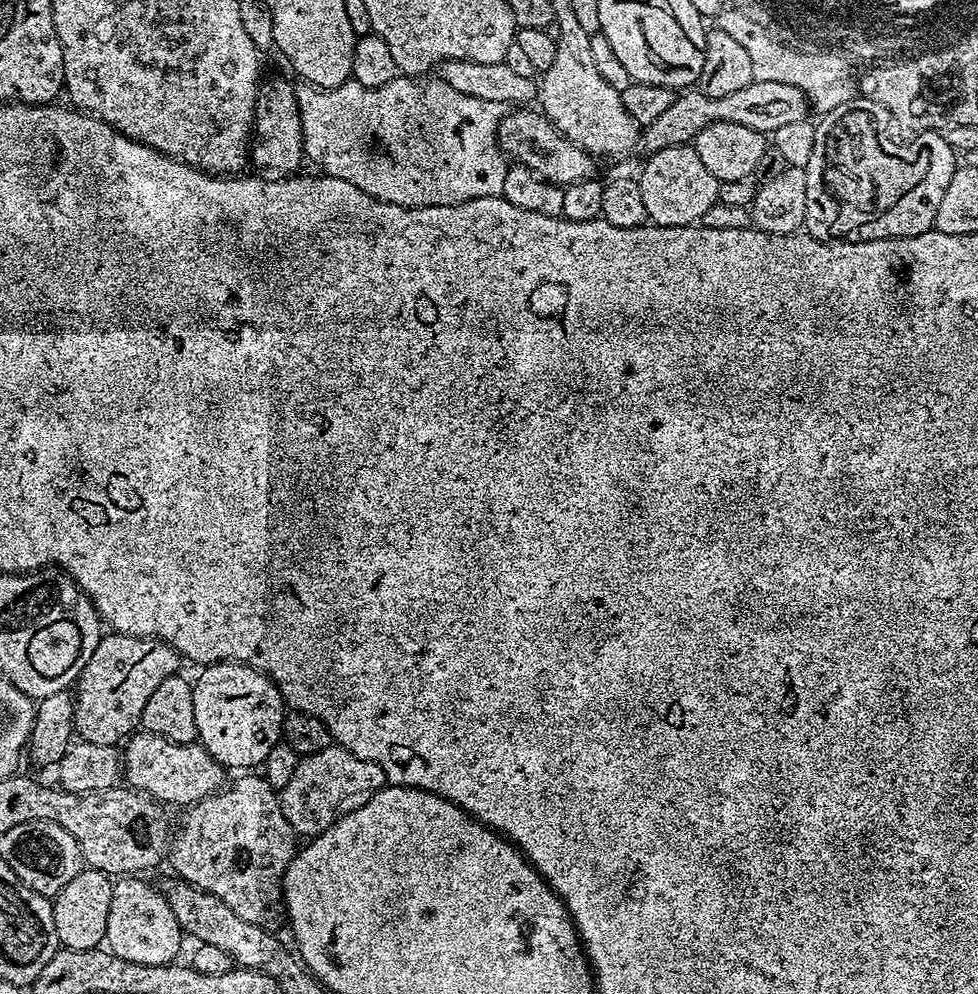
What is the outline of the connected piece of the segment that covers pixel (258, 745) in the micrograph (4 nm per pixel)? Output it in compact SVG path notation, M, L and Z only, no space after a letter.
M217 662L199 670L200 677L192 685L198 743L225 770L259 769L284 735L286 705L278 686L265 672L245 664Z

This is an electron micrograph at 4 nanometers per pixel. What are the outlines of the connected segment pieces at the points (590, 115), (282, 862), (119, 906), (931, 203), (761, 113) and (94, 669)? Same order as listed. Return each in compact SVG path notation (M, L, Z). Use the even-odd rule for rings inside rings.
M568 6L557 7L554 24L560 27L560 33L557 31L554 36L554 62L550 62L550 70L542 73L538 80L538 104L541 104L542 115L572 144L577 144L593 158L622 155L624 143L638 127L636 117L624 107L624 97L617 85L602 78L594 66L590 54L592 36L582 30L581 23L574 18L574 10Z
M260 774L237 776L240 777L233 784L231 781L223 790L199 800L185 811L188 813L180 820L180 837L177 840L175 837L174 847L170 852L170 864L172 860L172 868L180 875L178 877L183 883L204 892L212 892L225 903L231 904L234 912L246 922L263 925L272 930L286 912L284 875L298 851L298 837L290 822L286 822L286 814L282 814L277 789L271 788ZM240 836L261 836L264 839L264 876L248 861L248 856L240 845Z
M129 874L121 876L113 883L112 897L110 898L110 918L106 924L104 939L108 951L118 958L126 958L126 962L138 962L142 966L162 966L173 963L180 952L180 943L186 940L178 918L171 909L169 897L162 891L155 892L146 881L140 880L139 875Z
M876 98L871 100L848 100L845 104L836 104L821 120L815 121L814 148L810 150L810 162L806 162L806 214L802 225L803 231L816 240L825 242L870 242L871 240L897 240L910 238L923 232L933 231L938 214L938 206L942 202L942 194L946 194L946 186L950 186L950 178L958 167L957 153L948 145L947 139L939 132L920 132L905 134L898 130L898 125L890 113L879 104Z
M753 80L752 83L742 86L742 90L734 90L734 94L725 96L708 96L699 90L683 92L669 109L662 110L662 114L658 114L655 120L645 127L648 129L644 132L644 144L649 153L675 144L689 143L700 131L714 122L738 122L742 126L750 126L750 130L770 134L778 130L778 126L786 126L786 122L802 120L806 116L805 97L798 89L782 82Z
M101 635L94 654L90 656L89 662L77 680L74 688L76 706L74 728L81 741L116 746L120 744L119 740L127 741L141 727L142 712L146 710L146 704L153 697L154 690L158 690L158 686L162 686L166 678L177 675L181 671L182 657L179 652L166 644L166 650L156 650L150 656L146 656L140 662L140 666L132 670L128 680L124 680L118 686L114 694L112 688L108 690L108 684L106 684L106 650L110 648L110 644L112 644L112 635ZM158 664L160 664L160 672L158 668L154 668Z

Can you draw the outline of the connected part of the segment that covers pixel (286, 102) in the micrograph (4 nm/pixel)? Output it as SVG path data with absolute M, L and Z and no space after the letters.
M265 79L256 93L255 144L250 156L272 174L292 174L304 156L304 134L296 102L296 88L288 80Z

